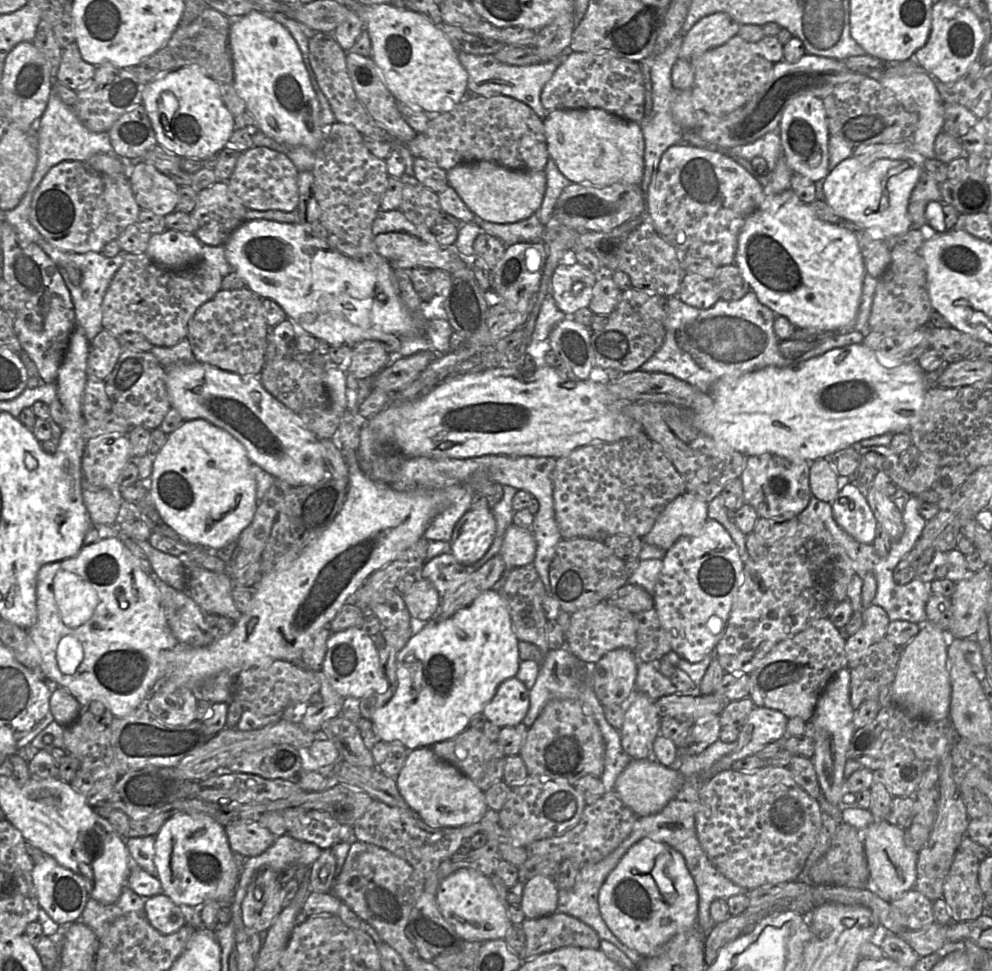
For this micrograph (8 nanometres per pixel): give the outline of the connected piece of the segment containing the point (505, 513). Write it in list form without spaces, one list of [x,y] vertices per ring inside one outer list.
[[[503,485],[502,499],[492,507],[493,514],[496,520],[496,533],[493,543],[487,553],[477,563],[477,569],[481,568],[491,554],[499,554],[503,538],[507,528],[512,524],[514,510],[512,500],[518,490],[509,485]]]

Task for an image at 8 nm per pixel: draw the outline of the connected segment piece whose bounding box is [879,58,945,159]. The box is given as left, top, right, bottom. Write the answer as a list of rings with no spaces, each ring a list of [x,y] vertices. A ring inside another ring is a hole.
[[[909,58],[901,62],[884,62],[884,73],[879,81],[895,94],[908,111],[918,116],[917,128],[911,137],[912,150],[923,158],[936,159],[934,143],[945,119],[944,101],[938,92],[936,80],[914,58]]]

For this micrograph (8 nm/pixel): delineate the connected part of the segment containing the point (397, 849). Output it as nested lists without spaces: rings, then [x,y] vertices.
[[[374,800],[354,824],[354,835],[357,841],[376,845],[404,859],[426,879],[443,861],[458,853],[465,840],[477,833],[484,833],[484,830],[492,828],[497,823],[499,813],[488,809],[480,822],[460,827],[431,828],[411,809],[390,807]]]

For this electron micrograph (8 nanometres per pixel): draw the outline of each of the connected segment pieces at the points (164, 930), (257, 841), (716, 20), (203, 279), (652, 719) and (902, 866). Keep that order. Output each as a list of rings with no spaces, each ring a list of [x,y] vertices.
[[[163,893],[145,899],[144,907],[147,921],[162,934],[172,934],[186,923],[181,907]]]
[[[257,822],[227,825],[224,829],[234,854],[248,858],[263,853],[276,839],[276,836]]]
[[[725,12],[704,16],[685,35],[679,57],[690,60],[724,44],[738,34],[740,25]]]
[[[127,253],[125,254],[124,262],[119,270],[113,276],[110,285],[104,295],[102,301],[102,326],[114,337],[119,337],[123,333],[136,332],[142,334],[153,346],[172,347],[179,343],[184,338],[187,338],[189,322],[193,318],[197,309],[207,301],[211,300],[215,294],[221,290],[223,276],[219,271],[210,267],[201,259],[200,261],[183,269],[168,269],[156,264],[146,253]]]
[[[635,692],[624,707],[621,746],[631,760],[652,758],[655,738],[660,734],[661,717],[655,700]]]
[[[876,820],[860,832],[869,871],[870,886],[875,893],[891,902],[912,889],[917,878],[918,852],[906,845],[904,828],[891,825],[885,820]]]

